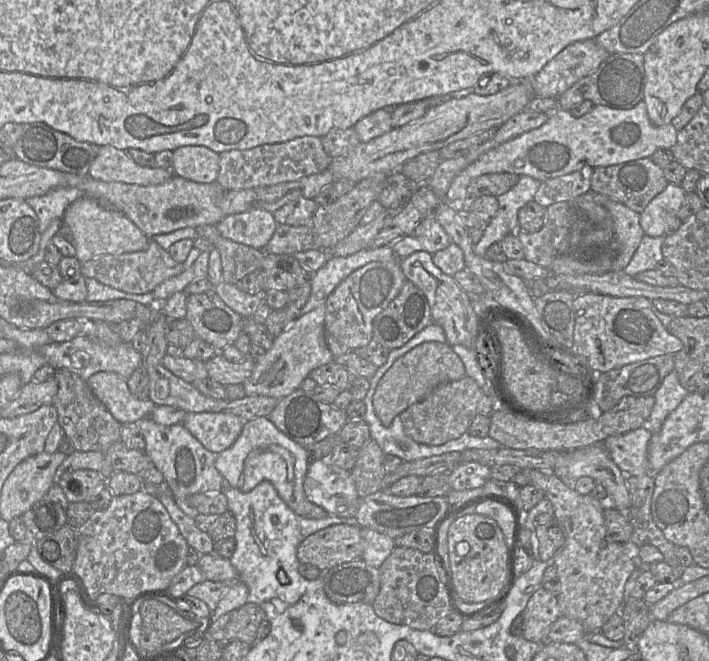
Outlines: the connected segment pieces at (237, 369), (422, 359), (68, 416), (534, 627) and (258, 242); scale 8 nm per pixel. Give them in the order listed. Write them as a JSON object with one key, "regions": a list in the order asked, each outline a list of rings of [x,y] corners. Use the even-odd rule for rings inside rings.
{"regions":[[[[220,351],[205,362],[208,377],[224,386],[230,384],[242,384],[252,372],[254,360],[245,357],[242,362],[228,361]]],[[[422,343],[398,358],[380,379],[373,394],[376,416],[388,427],[397,415],[428,397],[438,385],[465,376],[464,364],[448,343]]],[[[57,369],[54,377],[58,381],[58,392],[52,404],[58,413],[58,424],[73,442],[75,450],[105,453],[113,443],[120,440],[122,424],[96,398],[88,383],[78,375],[67,369]]],[[[540,587],[528,600],[522,614],[522,636],[528,641],[545,643],[551,625],[561,616],[557,596]]],[[[250,209],[225,216],[216,227],[223,237],[264,251],[277,225],[273,213],[263,209]]]]}

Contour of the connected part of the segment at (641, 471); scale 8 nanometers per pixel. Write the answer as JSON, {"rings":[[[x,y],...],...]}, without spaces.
{"rings":[[[640,427],[625,434],[609,436],[602,444],[622,472],[643,476],[651,474],[647,458],[651,436],[648,427]]]}

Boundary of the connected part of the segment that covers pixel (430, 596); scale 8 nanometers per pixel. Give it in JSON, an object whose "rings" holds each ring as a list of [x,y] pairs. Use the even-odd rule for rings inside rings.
{"rings":[[[394,547],[382,562],[379,571],[380,591],[372,606],[380,618],[418,630],[430,630],[452,612],[439,568],[430,552]]]}

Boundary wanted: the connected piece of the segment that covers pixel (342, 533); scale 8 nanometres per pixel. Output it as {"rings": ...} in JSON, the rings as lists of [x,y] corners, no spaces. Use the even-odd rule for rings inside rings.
{"rings":[[[354,522],[332,525],[306,537],[297,548],[297,558],[320,571],[361,559],[363,540],[361,527]]]}

